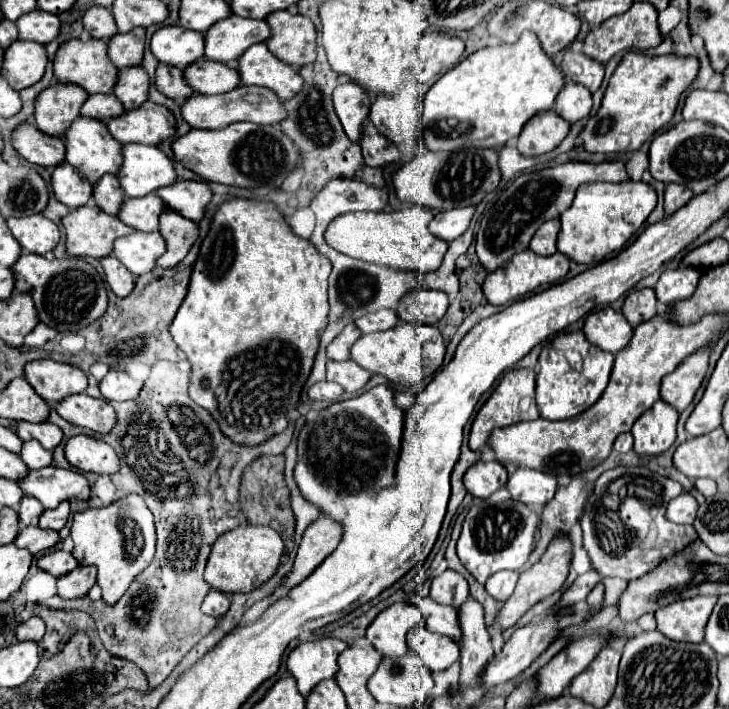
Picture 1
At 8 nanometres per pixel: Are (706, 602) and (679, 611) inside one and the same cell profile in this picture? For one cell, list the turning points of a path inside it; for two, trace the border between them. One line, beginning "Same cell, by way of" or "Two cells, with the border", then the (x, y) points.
Same cell, by way of (699, 616)

